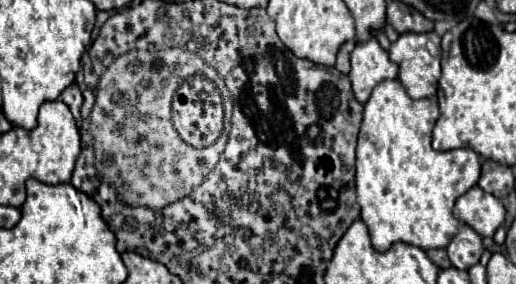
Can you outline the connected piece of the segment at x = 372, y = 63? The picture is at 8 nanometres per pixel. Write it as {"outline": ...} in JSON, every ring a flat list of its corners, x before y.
{"outline":[[377,39,357,43,357,47,351,53,349,71,349,79,353,83,353,93,357,101,365,103,373,87,385,79,395,79,397,71,399,65,389,59,389,53,377,43]]}

